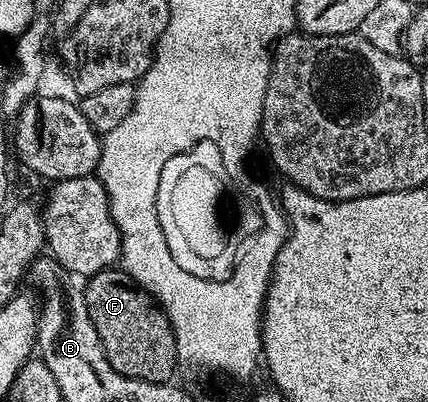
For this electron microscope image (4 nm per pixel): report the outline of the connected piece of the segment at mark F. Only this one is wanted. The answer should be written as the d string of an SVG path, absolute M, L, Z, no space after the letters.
M120 267L104 268L88 277L83 284L83 295L87 314L95 326L95 334L99 334L99 342L103 346L103 354L119 374L132 380L142 380L152 384L168 384L174 379L179 361L177 359L177 339L173 333L173 323L154 300L150 292L145 292Z

